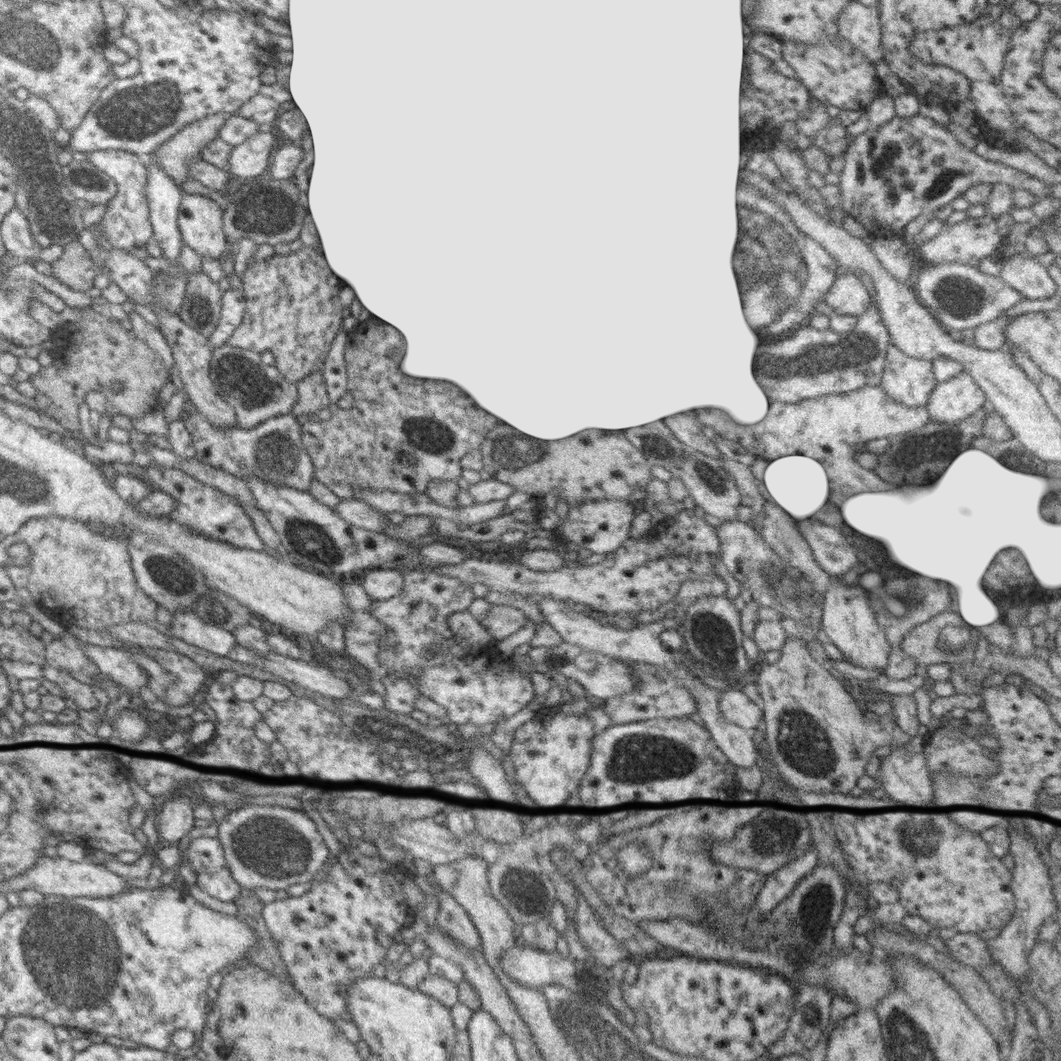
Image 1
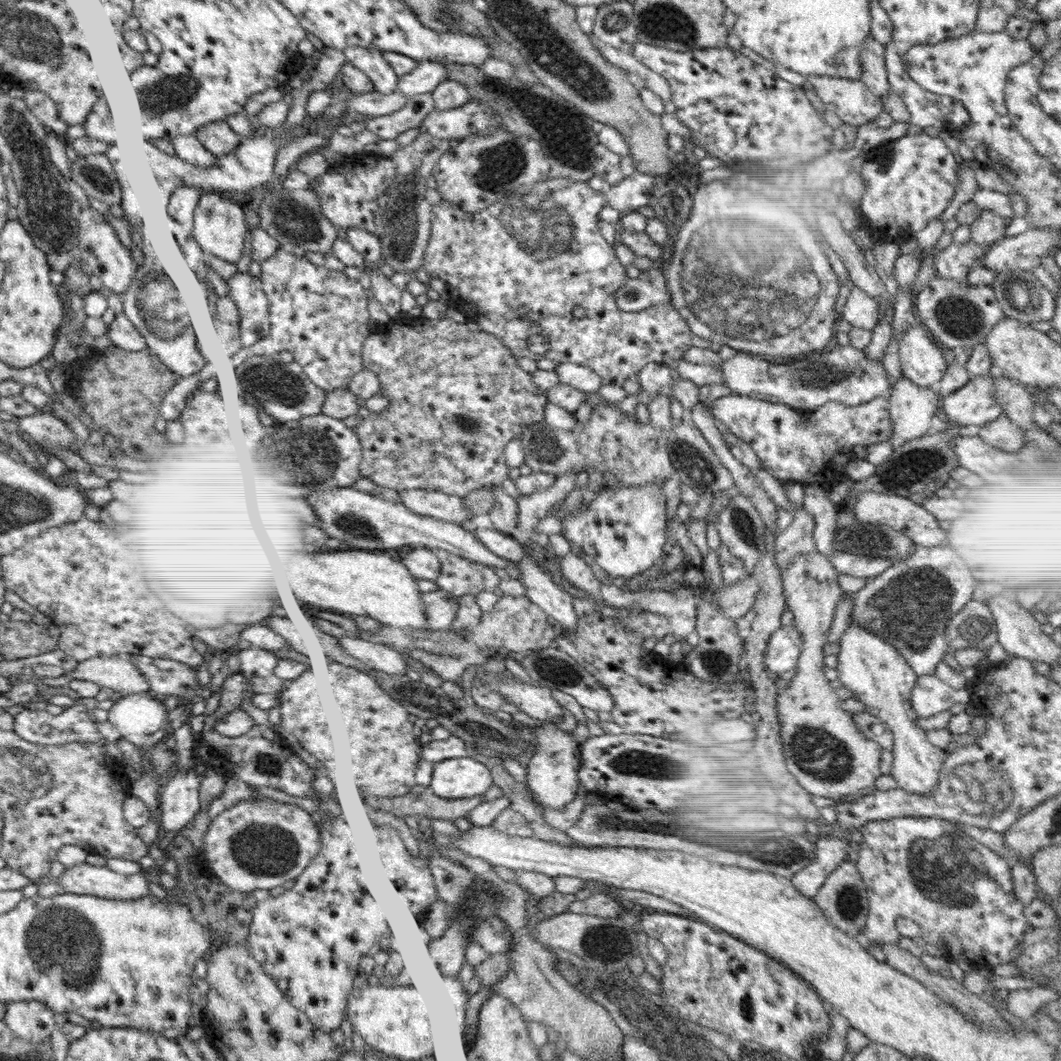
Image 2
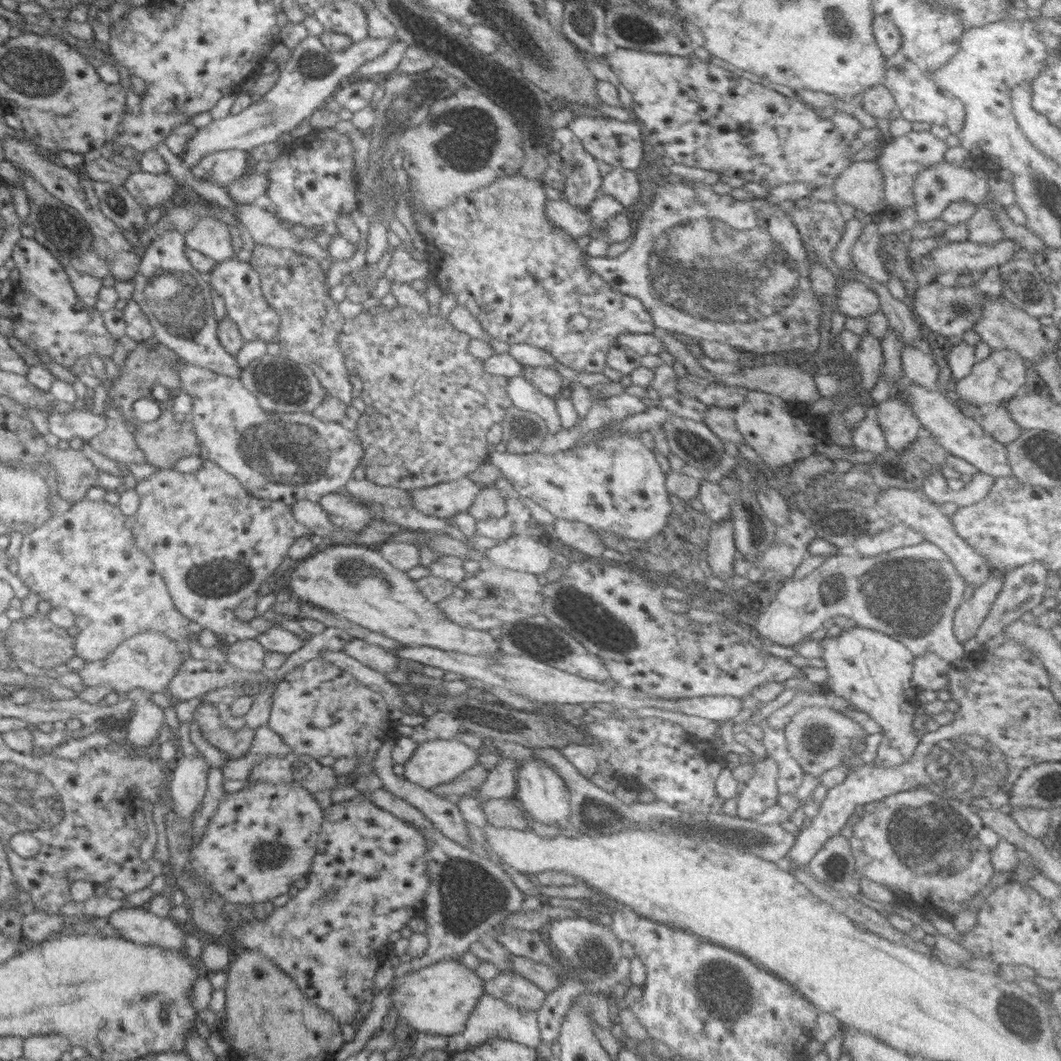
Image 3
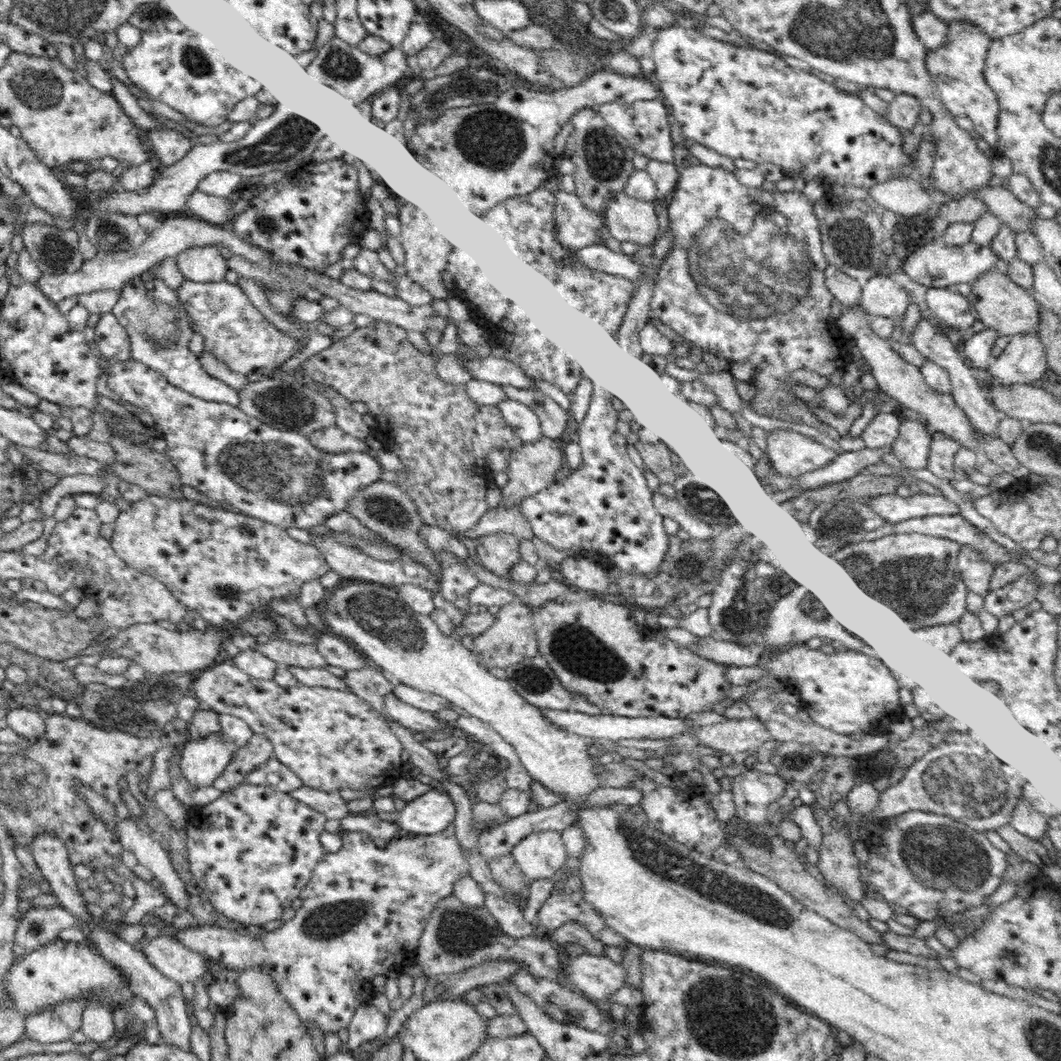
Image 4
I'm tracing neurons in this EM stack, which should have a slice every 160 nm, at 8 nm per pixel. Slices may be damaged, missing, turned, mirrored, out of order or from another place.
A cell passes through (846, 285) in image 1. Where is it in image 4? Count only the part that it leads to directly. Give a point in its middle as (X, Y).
(881, 298)

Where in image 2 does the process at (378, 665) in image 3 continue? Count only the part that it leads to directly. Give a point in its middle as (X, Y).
(383, 659)

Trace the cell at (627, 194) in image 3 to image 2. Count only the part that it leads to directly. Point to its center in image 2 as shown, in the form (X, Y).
(539, 248)

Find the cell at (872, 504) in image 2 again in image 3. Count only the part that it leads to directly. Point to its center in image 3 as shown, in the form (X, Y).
(913, 508)

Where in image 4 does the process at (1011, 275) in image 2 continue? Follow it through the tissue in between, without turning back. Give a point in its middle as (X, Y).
(1047, 290)

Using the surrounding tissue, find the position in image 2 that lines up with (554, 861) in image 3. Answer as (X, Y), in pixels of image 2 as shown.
(567, 864)

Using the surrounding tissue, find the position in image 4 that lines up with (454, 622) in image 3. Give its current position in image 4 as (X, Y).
(463, 668)

